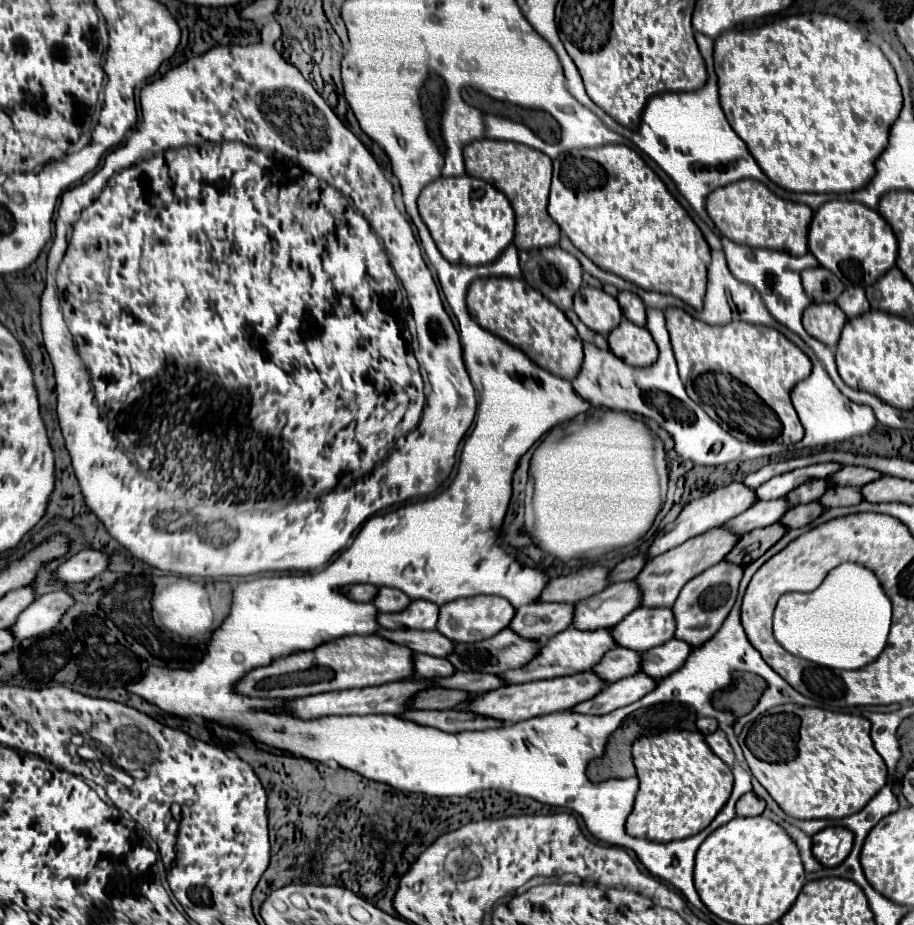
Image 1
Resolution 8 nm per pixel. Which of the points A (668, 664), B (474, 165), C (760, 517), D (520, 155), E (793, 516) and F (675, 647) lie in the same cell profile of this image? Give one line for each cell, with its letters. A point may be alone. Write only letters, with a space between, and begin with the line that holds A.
A F
B D
C
E

